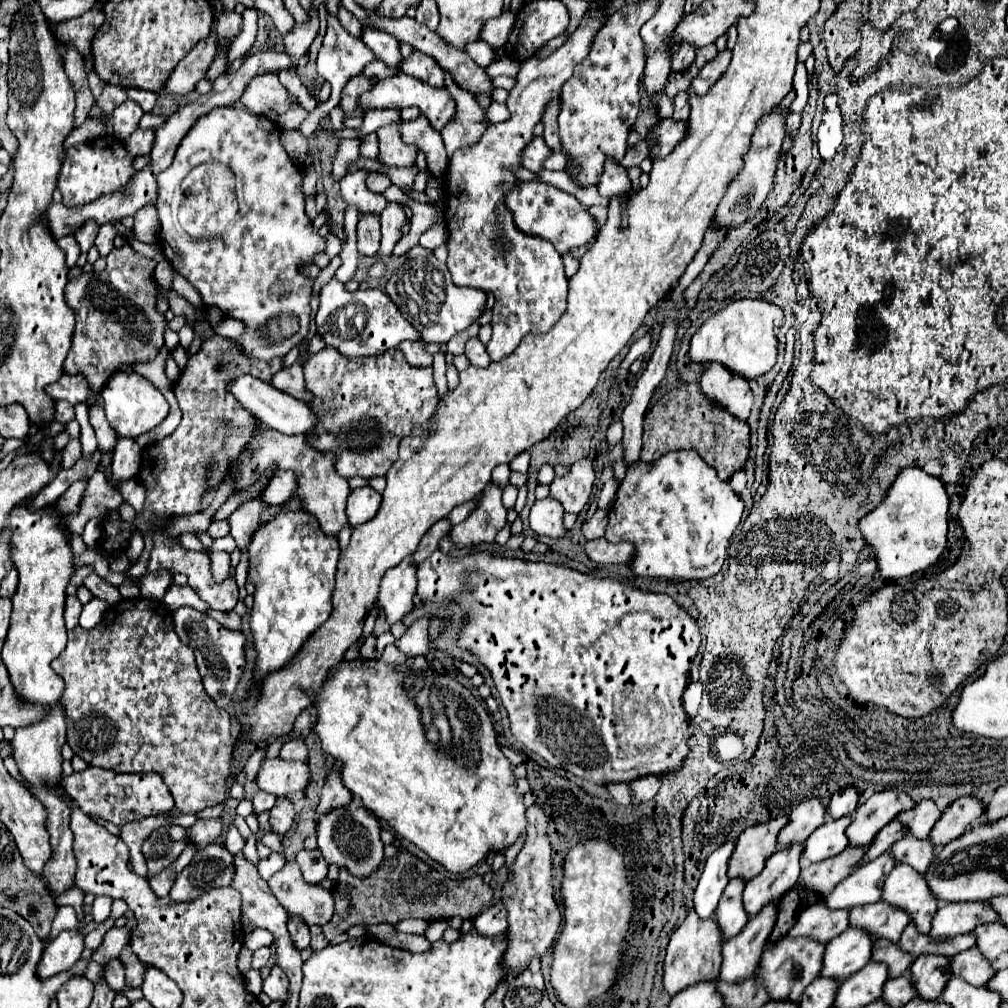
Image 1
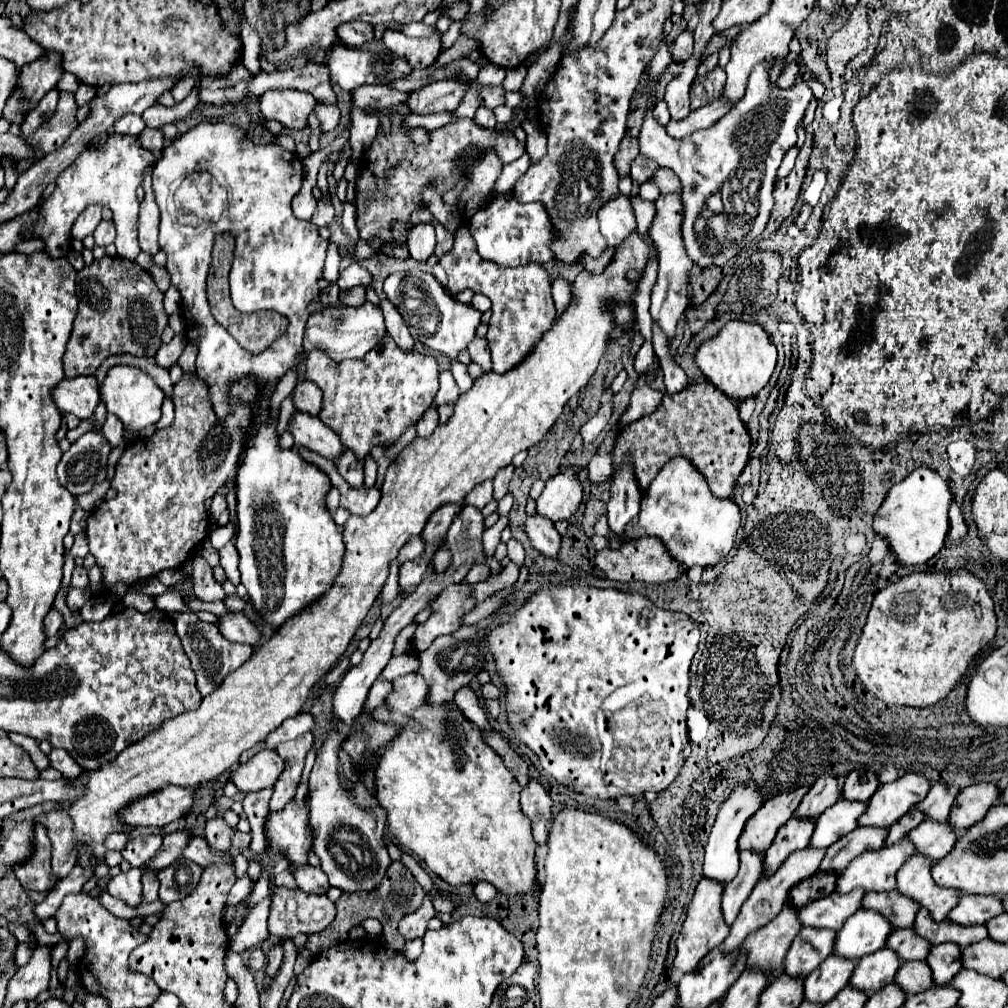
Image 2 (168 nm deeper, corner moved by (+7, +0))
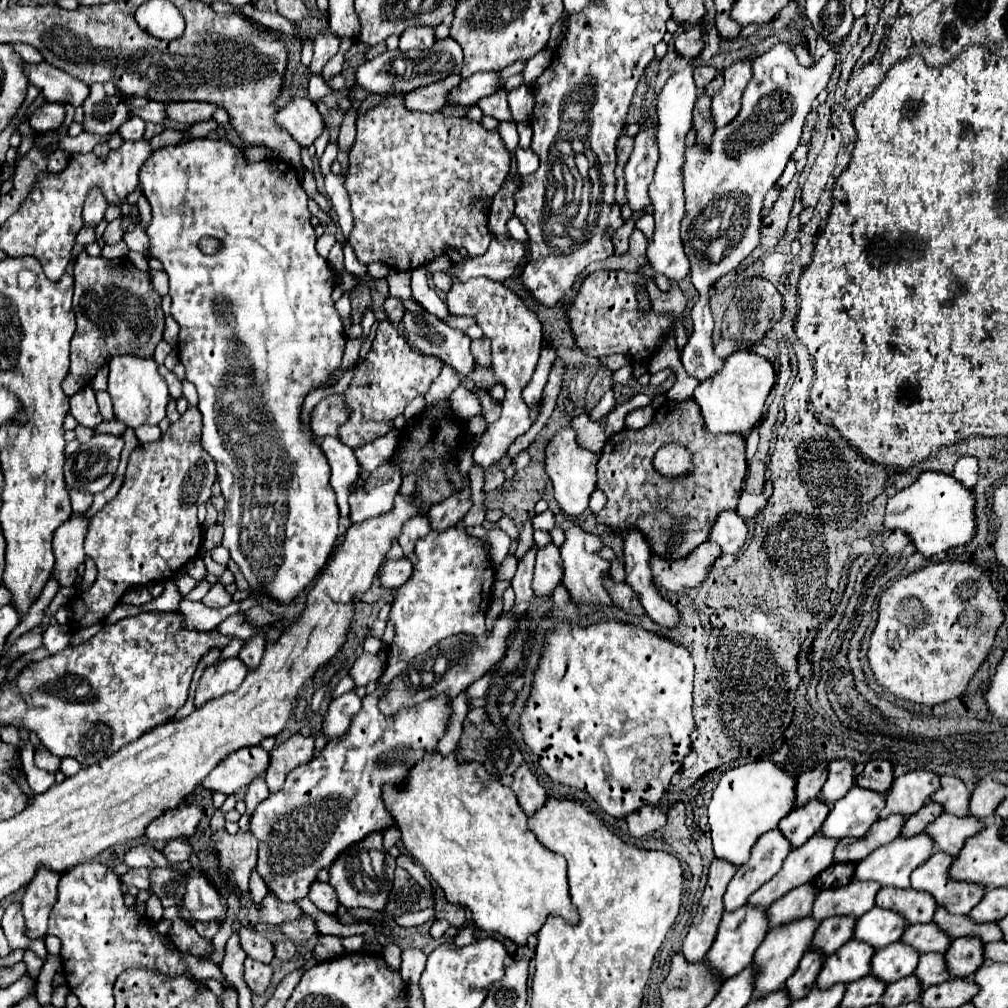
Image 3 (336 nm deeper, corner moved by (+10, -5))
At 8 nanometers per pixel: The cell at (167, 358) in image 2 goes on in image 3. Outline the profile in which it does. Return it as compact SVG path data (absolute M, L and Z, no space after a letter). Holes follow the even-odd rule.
M160 366L158 372L160 372L162 378L166 380L168 390L170 390L170 396L172 396L172 398L180 398L180 396L182 396L182 384L180 384L180 380L178 380L170 370L166 370L166 366Z

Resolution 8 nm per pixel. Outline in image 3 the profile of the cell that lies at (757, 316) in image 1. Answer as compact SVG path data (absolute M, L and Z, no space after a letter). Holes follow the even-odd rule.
M736 350L724 360L724 368L712 378L700 382L694 390L694 398L702 410L706 428L710 432L746 432L760 420L764 412L764 400L776 382L774 366L768 358L756 354L754 350Z

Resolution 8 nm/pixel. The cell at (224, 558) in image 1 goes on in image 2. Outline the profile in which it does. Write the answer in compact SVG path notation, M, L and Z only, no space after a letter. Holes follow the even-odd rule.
M199 555L193 559L193 593L201 599L201 601L223 601L227 595L223 591L223 587L213 579L213 569L209 567L209 563Z

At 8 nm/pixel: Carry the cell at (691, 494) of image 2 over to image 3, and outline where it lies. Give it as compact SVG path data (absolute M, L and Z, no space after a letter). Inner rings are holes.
M736 510L720 512L710 530L710 542L718 544L722 554L736 554L748 536L748 528Z

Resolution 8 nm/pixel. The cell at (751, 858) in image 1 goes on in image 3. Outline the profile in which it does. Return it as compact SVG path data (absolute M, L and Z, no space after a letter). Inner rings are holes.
M820 766L820 768L814 768L806 774L802 774L796 782L796 800L794 800L794 806L804 806L806 802L814 800L820 792L820 788L824 786L826 782L826 776L828 776L828 766Z

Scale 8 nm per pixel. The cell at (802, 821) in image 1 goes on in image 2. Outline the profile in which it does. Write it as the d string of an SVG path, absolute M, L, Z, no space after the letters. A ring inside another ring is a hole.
M821 775L809 793L803 797L795 811L795 817L819 817L827 807L831 807L841 797L841 787L835 775Z

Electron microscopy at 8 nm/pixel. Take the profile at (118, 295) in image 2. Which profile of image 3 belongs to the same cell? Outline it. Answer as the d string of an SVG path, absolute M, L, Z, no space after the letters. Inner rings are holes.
M82 250L76 258L72 274L78 328L70 344L70 372L62 382L66 396L76 394L76 390L90 384L98 368L104 366L112 356L134 354L140 358L152 358L164 330L160 294L152 288L150 274L136 270L128 258L94 258Z

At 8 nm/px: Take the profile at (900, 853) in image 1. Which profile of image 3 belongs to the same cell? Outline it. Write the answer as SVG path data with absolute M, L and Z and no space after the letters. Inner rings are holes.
M944 812L926 828L926 834L932 838L936 850L956 856L958 850L964 846L964 840L974 836L980 828L982 824L978 822L978 818L958 818Z

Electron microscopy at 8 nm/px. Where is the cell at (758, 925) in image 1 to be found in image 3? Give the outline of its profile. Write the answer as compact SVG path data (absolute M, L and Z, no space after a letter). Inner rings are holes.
M814 834L804 846L800 848L794 848L788 858L784 860L780 872L770 880L766 882L762 888L758 888L750 898L748 898L748 906L754 906L754 908L764 908L768 910L776 900L780 900L784 894L788 894L790 890L806 884L806 882L812 882L822 870L826 870L828 866L832 866L832 854L834 854L834 848L836 848L838 840L832 840L832 838L822 838L822 834Z

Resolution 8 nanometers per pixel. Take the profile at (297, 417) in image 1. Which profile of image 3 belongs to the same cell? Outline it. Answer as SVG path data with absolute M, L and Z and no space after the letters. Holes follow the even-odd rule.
M324 436L318 442L320 450L326 454L328 464L332 468L332 478L330 484L338 496L338 508L340 508L340 518L348 518L348 488L358 480L360 476L360 466L354 458L352 448L342 444L336 436Z

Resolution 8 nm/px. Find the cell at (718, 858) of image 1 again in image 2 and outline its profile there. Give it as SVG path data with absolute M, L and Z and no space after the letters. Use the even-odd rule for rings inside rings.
M753 779L741 781L731 795L721 803L719 813L715 817L711 835L709 835L709 843L705 847L705 863L703 863L703 875L715 881L723 881L729 883L737 871L739 871L739 835L743 833L743 827L747 823L747 819L751 815L757 813L757 809L765 803L765 793L759 789L759 785Z

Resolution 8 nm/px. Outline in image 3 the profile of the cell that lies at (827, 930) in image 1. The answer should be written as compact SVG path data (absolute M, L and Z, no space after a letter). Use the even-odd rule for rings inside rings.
M856 882L842 888L822 890L814 900L812 918L822 922L832 916L854 916L860 918L874 908L874 894L880 890L876 882Z

